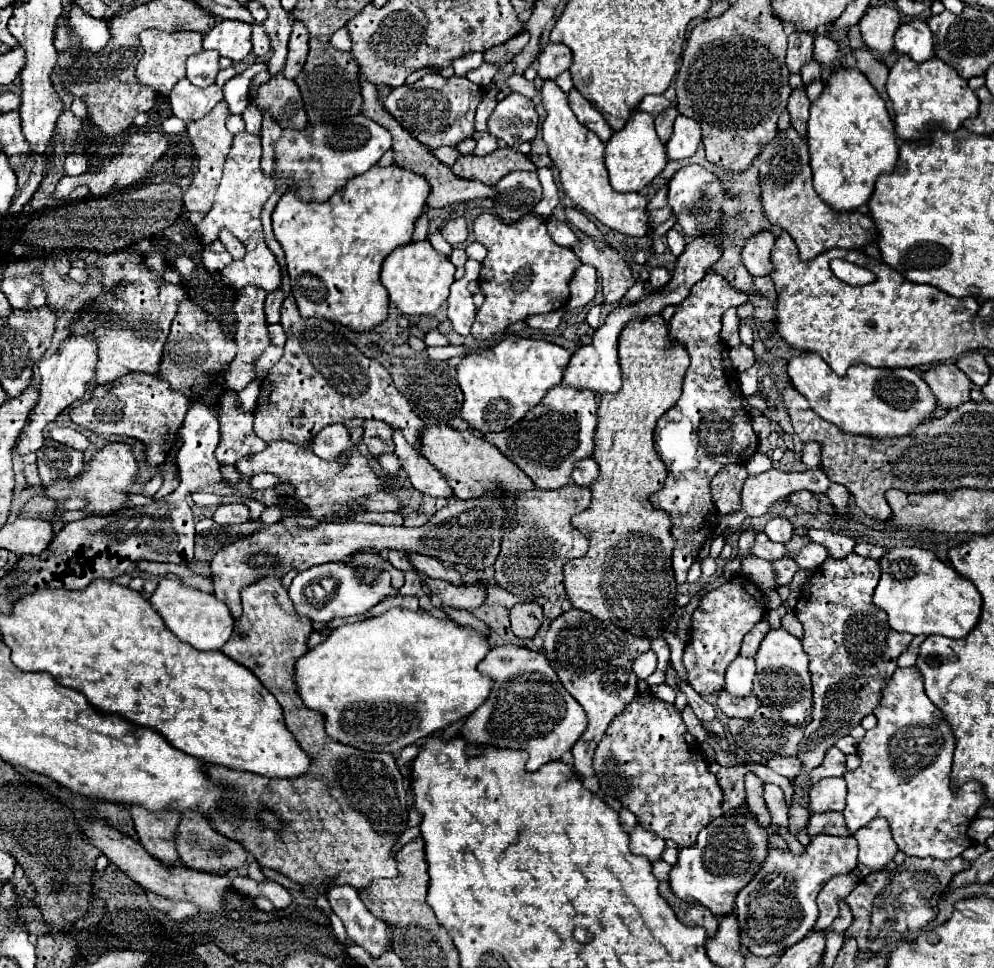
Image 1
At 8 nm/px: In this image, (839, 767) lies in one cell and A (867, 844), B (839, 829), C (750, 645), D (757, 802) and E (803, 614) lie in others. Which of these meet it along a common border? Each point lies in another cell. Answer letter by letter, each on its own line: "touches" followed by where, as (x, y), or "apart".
A: apart
B: apart
C: apart
D: apart
E: touches (820, 763)

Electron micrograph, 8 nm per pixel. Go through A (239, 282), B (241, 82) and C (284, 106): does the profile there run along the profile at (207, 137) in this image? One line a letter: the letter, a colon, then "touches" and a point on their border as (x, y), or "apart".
A: touches (221, 175)
B: touches (227, 105)
C: apart

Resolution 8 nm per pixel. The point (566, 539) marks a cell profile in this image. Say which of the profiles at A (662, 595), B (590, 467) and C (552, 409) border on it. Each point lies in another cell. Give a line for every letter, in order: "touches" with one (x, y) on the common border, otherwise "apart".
A: touches (580, 532)
B: touches (580, 485)
C: touches (552, 490)

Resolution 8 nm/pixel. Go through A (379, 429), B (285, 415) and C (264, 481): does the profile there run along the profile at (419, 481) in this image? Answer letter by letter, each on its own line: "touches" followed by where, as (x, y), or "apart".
A: touches (393, 441)
B: touches (405, 438)
C: apart

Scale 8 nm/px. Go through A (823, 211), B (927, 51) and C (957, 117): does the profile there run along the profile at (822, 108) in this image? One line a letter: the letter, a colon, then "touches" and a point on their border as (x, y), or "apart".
A: touches (813, 184)
B: apart
C: touches (894, 129)

